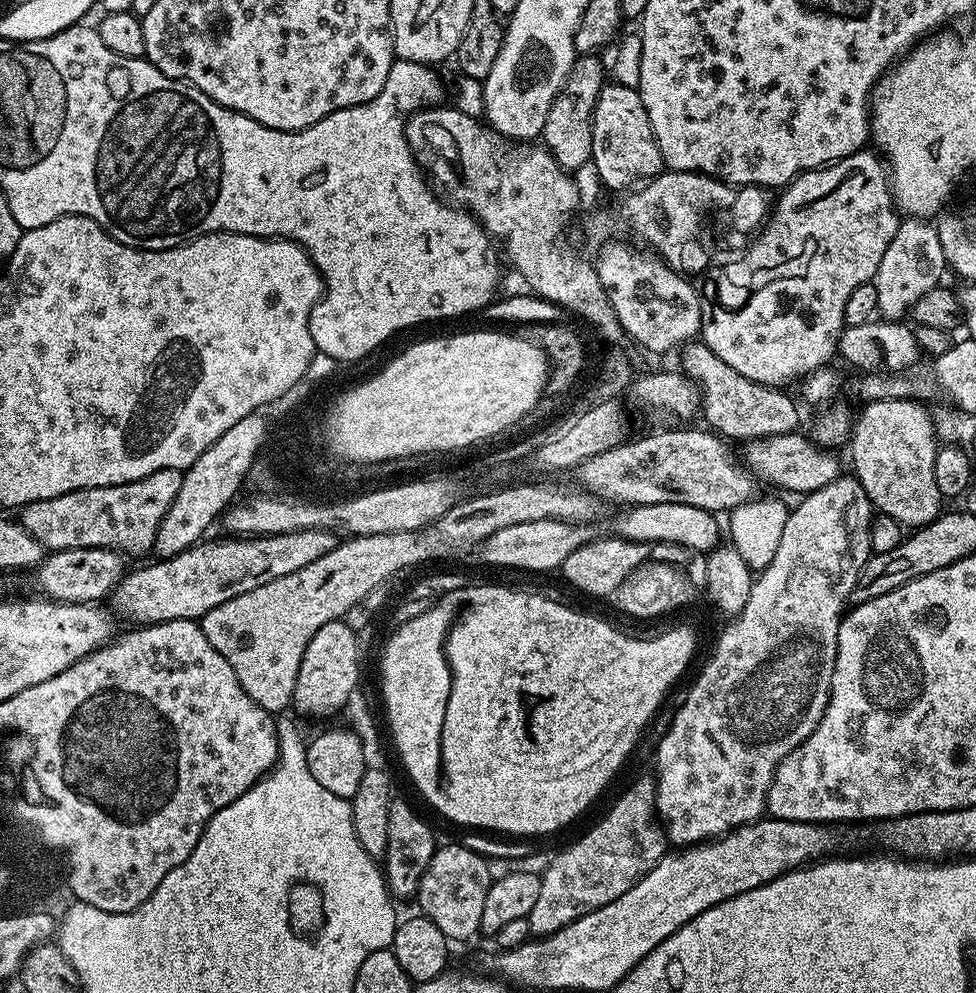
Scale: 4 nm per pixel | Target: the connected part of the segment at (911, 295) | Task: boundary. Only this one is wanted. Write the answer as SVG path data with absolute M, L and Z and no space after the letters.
M924 218L901 219L882 262L878 265L874 281L878 290L878 313L885 320L903 321L911 313L922 294L930 294L941 283L946 273L942 242L936 224Z

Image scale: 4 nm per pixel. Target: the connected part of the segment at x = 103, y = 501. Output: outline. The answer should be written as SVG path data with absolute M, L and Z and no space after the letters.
M178 468L158 470L118 486L83 488L58 498L30 502L19 509L18 521L45 550L61 552L67 548L109 548L125 557L151 553L158 526L170 510L170 502L182 487L184 472Z

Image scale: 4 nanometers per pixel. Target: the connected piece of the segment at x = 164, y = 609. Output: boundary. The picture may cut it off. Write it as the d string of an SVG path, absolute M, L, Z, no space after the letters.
M322 530L223 539L208 538L176 556L157 559L155 561L157 564L148 564L145 568L138 568L134 572L125 571L124 577L118 582L110 597L113 608L111 611L117 617L120 615L128 620L136 620L132 622L140 626L161 624L167 620L199 621L200 617L214 610L214 606L222 606L222 602L230 602L230 598L238 598L238 594L253 592L258 590L258 586L266 586L266 582L274 582L274 578L282 578L282 574L294 574L294 570L302 570L302 566L318 562L322 554L330 554L330 550L334 550L338 543L337 533Z

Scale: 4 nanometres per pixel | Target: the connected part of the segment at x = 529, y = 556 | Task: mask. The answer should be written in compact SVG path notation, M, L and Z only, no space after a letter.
M570 520L522 522L522 526L506 526L506 530L498 530L498 534L479 545L478 552L486 563L497 564L500 568L525 568L528 572L548 572L551 568L559 569L571 552L593 539L592 530L587 524L577 524Z

